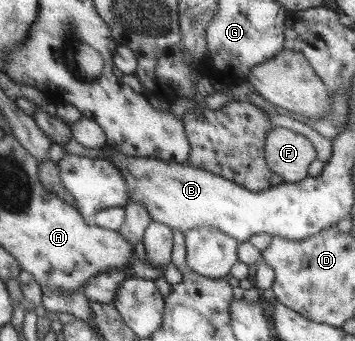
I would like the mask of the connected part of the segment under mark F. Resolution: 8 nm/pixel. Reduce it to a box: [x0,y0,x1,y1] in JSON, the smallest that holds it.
[264,127,318,183]

